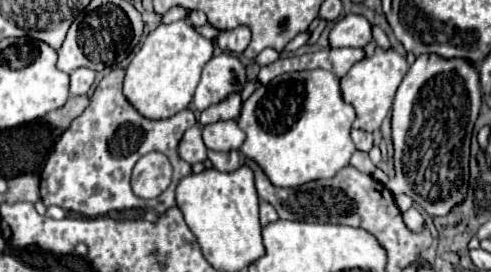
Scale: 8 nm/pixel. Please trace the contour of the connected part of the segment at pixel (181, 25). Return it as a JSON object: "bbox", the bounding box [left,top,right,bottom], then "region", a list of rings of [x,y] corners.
{"bbox":[123,20,213,120],"region":[[[187,20],[161,24],[143,42],[125,70],[123,94],[129,104],[149,120],[165,120],[185,110],[193,100],[195,86],[199,84],[201,70],[213,56],[213,42],[201,36]]]}

